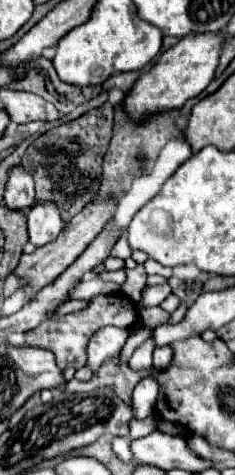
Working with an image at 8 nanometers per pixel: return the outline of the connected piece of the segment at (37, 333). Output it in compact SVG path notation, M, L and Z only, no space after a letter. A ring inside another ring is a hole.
M113 293L113 295L95 295L89 305L81 311L73 311L67 313L63 317L55 317L55 319L47 319L43 321L39 327L25 331L25 343L27 345L35 345L35 347L43 347L53 351L57 365L61 367L61 371L65 371L67 367L79 369L85 365L85 349L89 343L89 337L105 325L115 325L121 329L131 329L139 319L139 311L137 305L123 293Z

